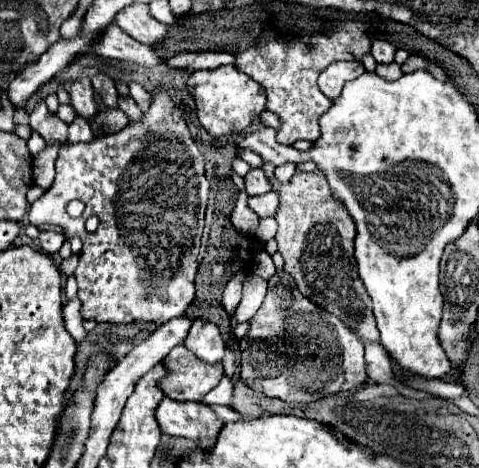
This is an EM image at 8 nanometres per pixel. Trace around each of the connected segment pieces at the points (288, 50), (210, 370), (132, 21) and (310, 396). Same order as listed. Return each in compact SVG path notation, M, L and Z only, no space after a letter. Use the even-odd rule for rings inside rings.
M335 20L331 22L331 32L327 34L295 38L293 42L273 40L263 46L251 46L245 52L237 54L235 66L255 78L267 90L267 110L275 112L281 118L277 142L291 146L297 140L317 140L317 120L331 106L331 100L325 98L317 88L317 76L333 60L361 60L361 56L369 52L369 46L371 36L367 24ZM305 44L311 44L311 48L307 48Z
M183 344L175 346L171 354L167 354L163 366L167 368L167 376L159 382L159 388L165 396L181 402L203 400L203 396L217 386L223 374L221 364L205 364L195 354L191 354Z
M131 4L119 10L115 16L115 24L119 24L129 36L139 40L141 44L159 44L167 36L167 26L157 22L151 14L147 4Z
M281 270L269 278L263 306L249 320L247 334L239 340L241 382L249 388L285 402L313 402L323 396L353 390L367 380L363 344L335 314L327 314L299 294L291 276Z

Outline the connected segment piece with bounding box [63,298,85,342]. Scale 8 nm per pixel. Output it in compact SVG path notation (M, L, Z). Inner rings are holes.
M79 298L69 300L69 304L65 304L63 308L69 310L69 320L65 320L65 326L67 326L69 334L71 334L77 342L81 342L81 340L85 338L85 330L83 330L83 318L81 318L81 314L79 314L79 308L81 308Z

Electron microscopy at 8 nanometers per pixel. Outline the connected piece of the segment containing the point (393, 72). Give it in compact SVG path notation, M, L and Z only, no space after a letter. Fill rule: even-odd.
M391 62L391 64L377 64L375 72L377 72L381 78L385 78L385 80L397 80L397 78L403 76L401 66L399 66L397 62Z

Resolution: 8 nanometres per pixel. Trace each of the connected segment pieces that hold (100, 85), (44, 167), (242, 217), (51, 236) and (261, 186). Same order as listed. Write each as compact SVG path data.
M99 72L99 74L95 74L93 78L91 78L91 82L93 82L93 88L101 94L101 98L107 102L107 106L109 108L115 108L117 106L117 90L115 90L115 84L113 84L113 80L109 78L109 74L105 74L105 72Z
M45 148L37 156L33 156L33 182L43 190L47 190L53 184L55 158L57 158L55 148Z
M239 192L235 210L233 210L233 214L231 214L231 224L235 226L235 230L237 230L239 234L253 236L259 226L260 218L249 208L247 198L249 198L249 196L247 196L245 192Z
M43 232L43 234L39 236L39 240L41 240L43 252L55 254L55 252L59 252L61 244L65 242L65 236L63 236L63 234L57 234L57 232Z
M251 168L249 174L245 176L245 192L249 196L261 196L271 192L271 182L265 176L263 168Z

